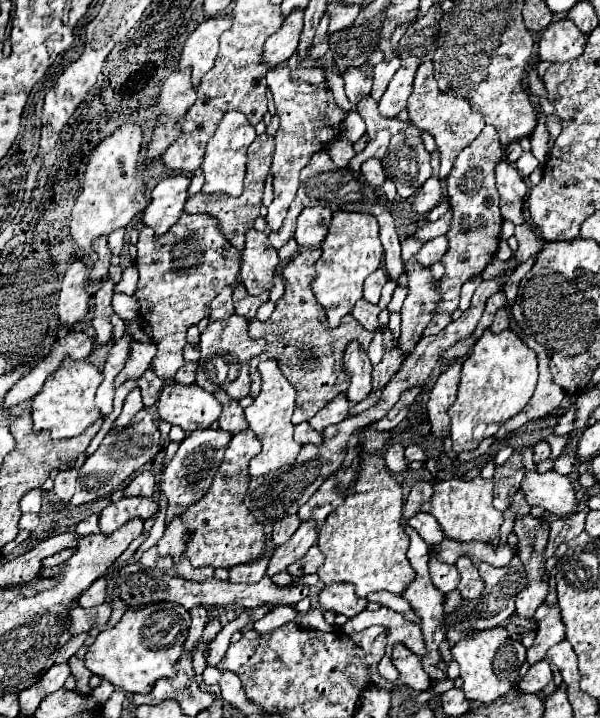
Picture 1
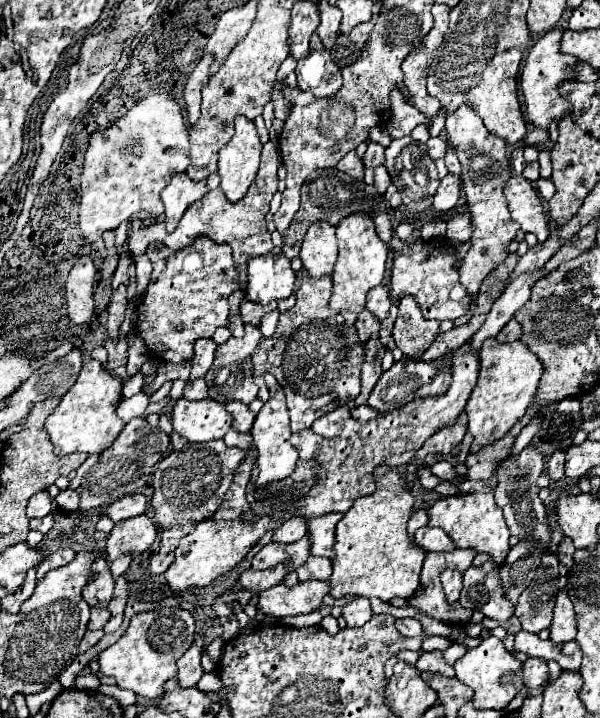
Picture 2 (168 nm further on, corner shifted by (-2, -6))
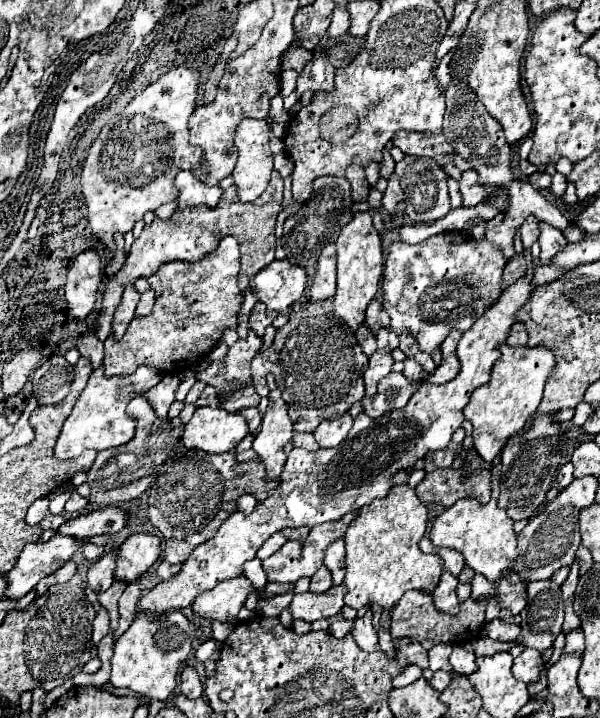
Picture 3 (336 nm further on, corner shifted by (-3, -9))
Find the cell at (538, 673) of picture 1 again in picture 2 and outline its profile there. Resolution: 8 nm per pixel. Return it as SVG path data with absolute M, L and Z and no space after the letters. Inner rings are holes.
M527 658L523 662L523 680L525 680L525 686L529 686L531 690L545 686L545 682L549 680L547 662L543 658Z

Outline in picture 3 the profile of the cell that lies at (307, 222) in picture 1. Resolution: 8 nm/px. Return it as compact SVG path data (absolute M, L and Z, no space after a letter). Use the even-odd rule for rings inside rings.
M328 243L316 261L316 275L310 285L310 299L322 301L334 297L336 291L336 249L334 243Z

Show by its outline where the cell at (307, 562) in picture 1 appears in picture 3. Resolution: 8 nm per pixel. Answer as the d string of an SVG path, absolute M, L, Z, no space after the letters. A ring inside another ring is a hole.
M320 567L312 577L310 577L310 591L314 593L324 593L332 587L332 575L326 567Z

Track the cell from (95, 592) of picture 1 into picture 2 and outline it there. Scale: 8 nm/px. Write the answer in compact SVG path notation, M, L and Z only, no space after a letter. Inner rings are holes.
M101 554L93 562L91 572L93 572L93 580L83 588L83 598L85 598L85 602L89 606L99 604L99 608L107 608L107 604L111 600L111 594L113 594L115 580L111 578L109 564L107 564L107 556L105 554Z

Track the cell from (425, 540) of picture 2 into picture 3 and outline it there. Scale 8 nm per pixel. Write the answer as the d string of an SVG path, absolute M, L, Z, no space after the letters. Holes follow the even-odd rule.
M438 547L436 549L436 555L440 555L444 559L444 569L450 571L452 575L460 575L460 571L464 569L464 557L458 551Z

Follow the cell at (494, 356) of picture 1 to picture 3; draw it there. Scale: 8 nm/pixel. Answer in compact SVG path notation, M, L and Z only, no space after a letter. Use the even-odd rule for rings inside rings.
M502 343L500 347L502 357L494 363L490 381L474 391L470 403L464 407L466 419L474 425L474 445L478 455L484 461L492 461L508 437L518 433L524 427L524 421L536 411L542 401L544 383L554 367L554 355L548 347L508 347Z

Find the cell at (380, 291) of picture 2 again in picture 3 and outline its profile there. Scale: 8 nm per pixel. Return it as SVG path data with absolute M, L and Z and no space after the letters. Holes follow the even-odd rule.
M374 299L368 305L364 323L370 327L372 333L378 333L378 329L382 329L382 327L390 327L390 317L388 317L388 313L384 311L384 307L382 307L382 303L378 299Z

